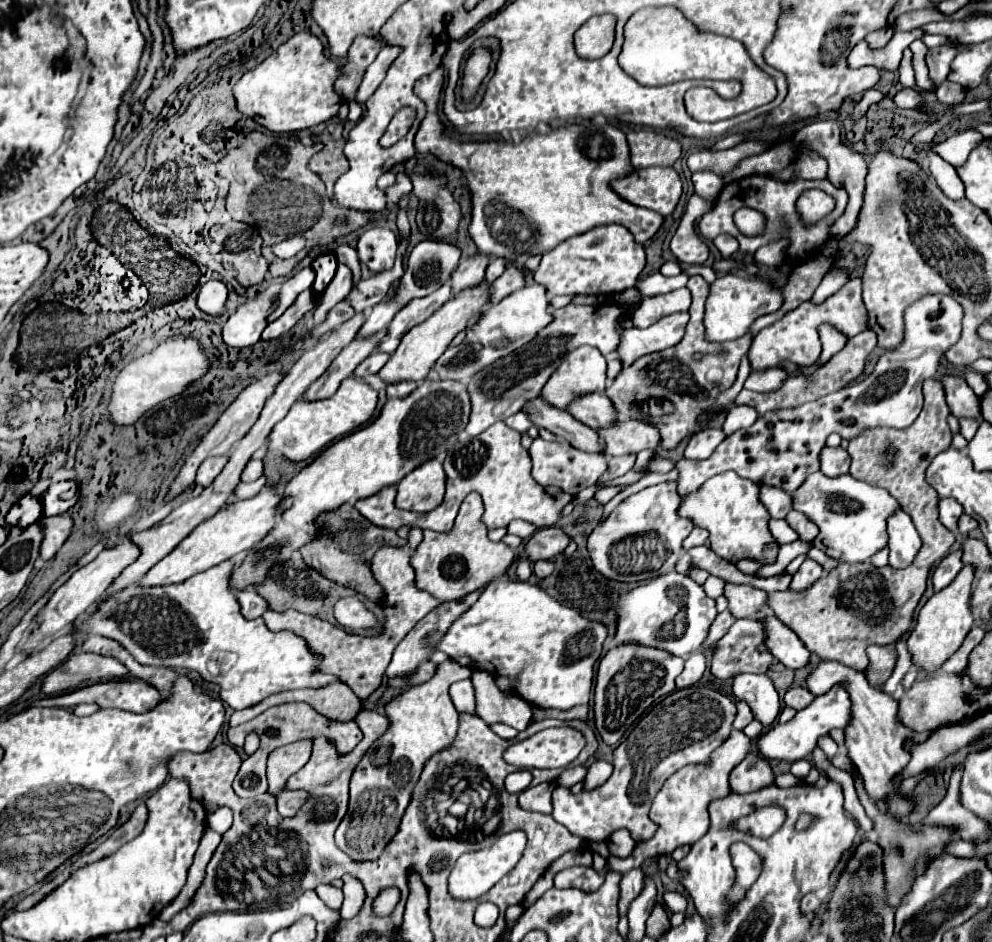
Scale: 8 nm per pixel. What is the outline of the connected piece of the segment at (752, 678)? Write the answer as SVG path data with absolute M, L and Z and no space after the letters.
M738 674L734 678L734 696L744 700L764 728L772 726L780 714L780 698L766 674Z

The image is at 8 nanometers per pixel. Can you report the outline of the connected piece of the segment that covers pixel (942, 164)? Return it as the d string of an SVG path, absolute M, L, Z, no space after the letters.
M928 152L930 158L930 172L936 178L938 186L944 190L946 196L952 198L964 198L964 184L960 180L960 176L956 174L956 168L952 164L948 164L946 160L942 160L936 152Z

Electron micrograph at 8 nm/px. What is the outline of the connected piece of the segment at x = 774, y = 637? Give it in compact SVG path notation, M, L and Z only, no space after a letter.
M768 616L766 620L766 646L786 668L798 670L810 662L810 650L802 644L802 640L778 618Z

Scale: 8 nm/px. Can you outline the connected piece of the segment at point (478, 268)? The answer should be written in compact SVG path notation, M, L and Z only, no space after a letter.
M476 254L466 260L462 260L456 266L456 272L452 272L452 292L458 294L464 288L474 288L484 280L484 272L488 266L488 256Z

